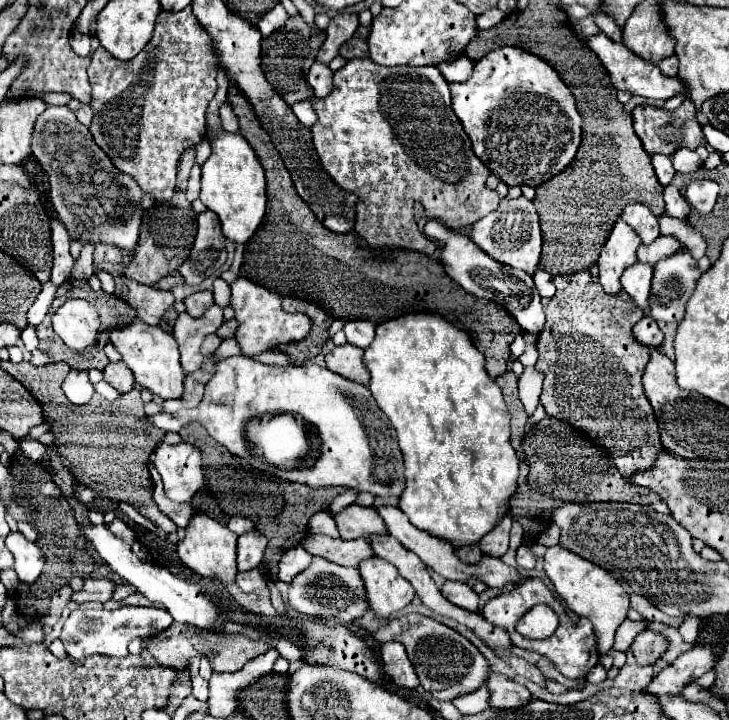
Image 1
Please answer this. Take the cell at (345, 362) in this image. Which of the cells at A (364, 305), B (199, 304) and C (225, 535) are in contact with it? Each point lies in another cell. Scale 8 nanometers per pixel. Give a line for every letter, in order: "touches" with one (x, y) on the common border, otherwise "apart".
A: apart
B: apart
C: apart

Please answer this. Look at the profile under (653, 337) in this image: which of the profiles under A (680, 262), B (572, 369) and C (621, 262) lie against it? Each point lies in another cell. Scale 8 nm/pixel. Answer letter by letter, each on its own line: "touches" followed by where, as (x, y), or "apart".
A: touches (652, 317)
B: touches (635, 338)
C: apart

